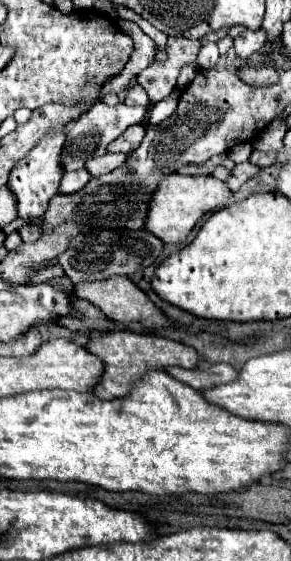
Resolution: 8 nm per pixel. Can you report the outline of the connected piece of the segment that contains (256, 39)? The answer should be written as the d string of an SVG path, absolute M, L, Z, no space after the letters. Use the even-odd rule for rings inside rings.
M263 30L259 32L243 32L233 40L233 50L237 52L239 58L249 58L251 54L259 52L265 46L265 36Z

